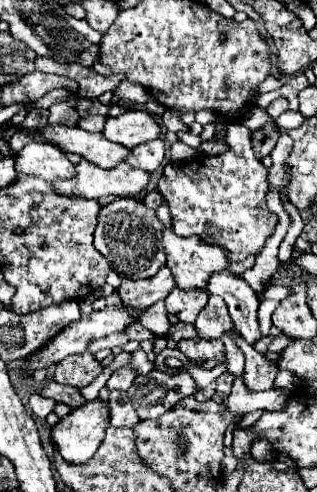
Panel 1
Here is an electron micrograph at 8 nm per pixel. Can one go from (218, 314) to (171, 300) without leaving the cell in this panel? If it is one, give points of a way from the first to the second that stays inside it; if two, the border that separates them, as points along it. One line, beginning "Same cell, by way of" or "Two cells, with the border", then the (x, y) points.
Two cells, with the border (195, 324), (196, 319), (200, 314), (200, 311), (202, 311), (202, 309), (205, 307), (205, 304), (208, 302), (209, 296)

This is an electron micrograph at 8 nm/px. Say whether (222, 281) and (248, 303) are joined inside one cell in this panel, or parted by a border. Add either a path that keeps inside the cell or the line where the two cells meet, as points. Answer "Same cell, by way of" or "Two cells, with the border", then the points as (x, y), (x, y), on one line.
Same cell, by way of (242, 286)

